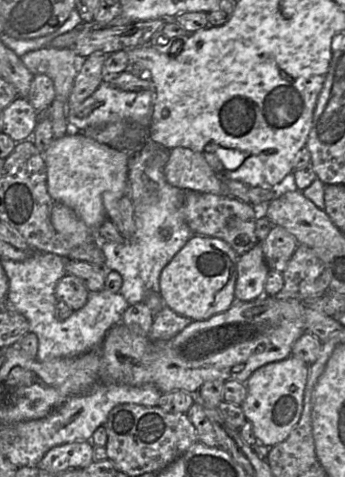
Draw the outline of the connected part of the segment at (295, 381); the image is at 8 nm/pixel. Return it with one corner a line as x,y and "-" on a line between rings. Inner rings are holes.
290,355
258,368
248,378
247,396
240,406
246,419
252,424
257,444
272,447
283,442
298,423
303,410
309,367
305,361

